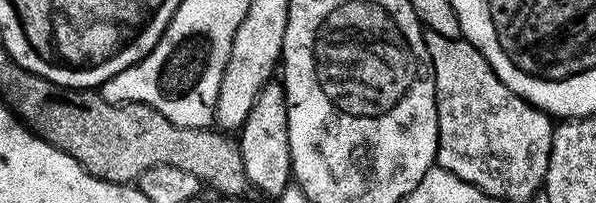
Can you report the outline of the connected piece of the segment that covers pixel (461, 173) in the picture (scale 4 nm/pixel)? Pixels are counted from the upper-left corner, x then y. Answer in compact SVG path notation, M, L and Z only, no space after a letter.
M425 30L424 40L430 53L430 61L436 78L436 108L438 109L438 137L440 147L436 151L436 163L444 171L452 171L462 181L475 187L498 185L504 179L516 181L544 181L552 152L553 120L548 112L541 111L533 103L514 101L510 107L498 105L498 78L494 69L482 57L474 45L461 37L451 39L442 33Z

